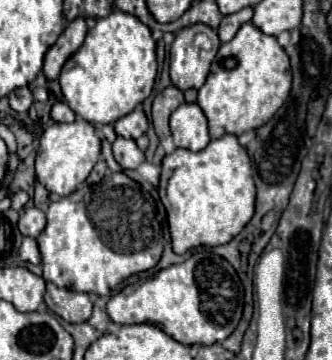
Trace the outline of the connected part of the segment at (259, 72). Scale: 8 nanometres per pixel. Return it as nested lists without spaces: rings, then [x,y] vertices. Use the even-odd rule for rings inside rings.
[[[246,23],[232,41],[220,45],[210,75],[198,91],[196,103],[208,119],[212,139],[220,139],[222,135],[240,137],[246,131],[266,125],[288,99],[290,87],[292,73],[286,51],[274,37],[264,35],[252,23]]]

